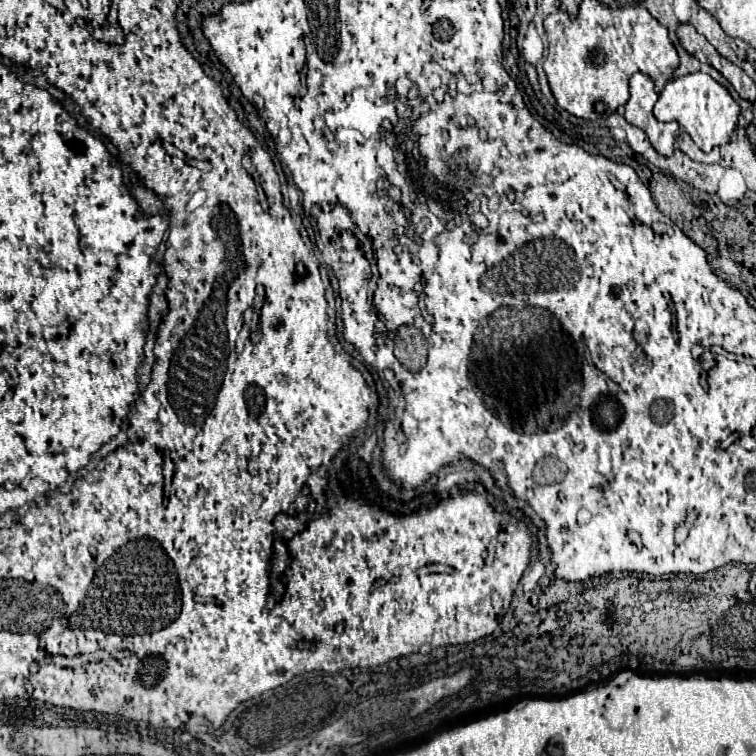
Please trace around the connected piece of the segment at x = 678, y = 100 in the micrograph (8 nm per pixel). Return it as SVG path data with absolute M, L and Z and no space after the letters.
M694 72L688 76L668 80L654 106L654 116L660 122L676 120L690 134L690 138L698 144L700 150L710 152L714 146L730 142L730 136L738 124L740 106L738 102L734 102L730 92L714 78L710 78L704 72Z

